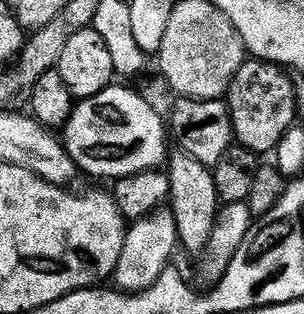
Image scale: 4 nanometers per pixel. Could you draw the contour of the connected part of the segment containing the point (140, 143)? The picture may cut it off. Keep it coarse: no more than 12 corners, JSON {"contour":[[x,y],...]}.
{"contour":[[117,83],[72,104],[61,140],[108,179],[162,166],[164,118]]}

